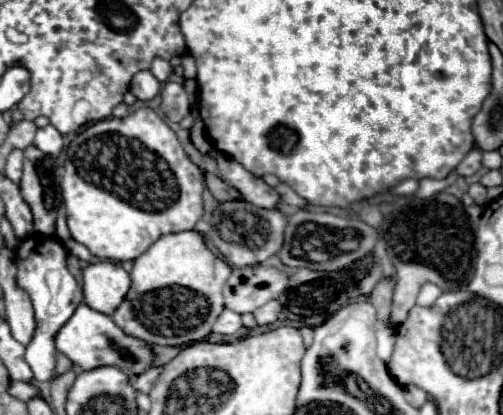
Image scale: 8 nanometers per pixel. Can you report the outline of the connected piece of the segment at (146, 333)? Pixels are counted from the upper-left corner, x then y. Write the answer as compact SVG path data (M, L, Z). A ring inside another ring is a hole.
M197 231L169 233L133 261L131 289L113 313L113 321L129 335L151 345L183 345L203 341L223 311L221 289L231 275L227 263L211 253Z

